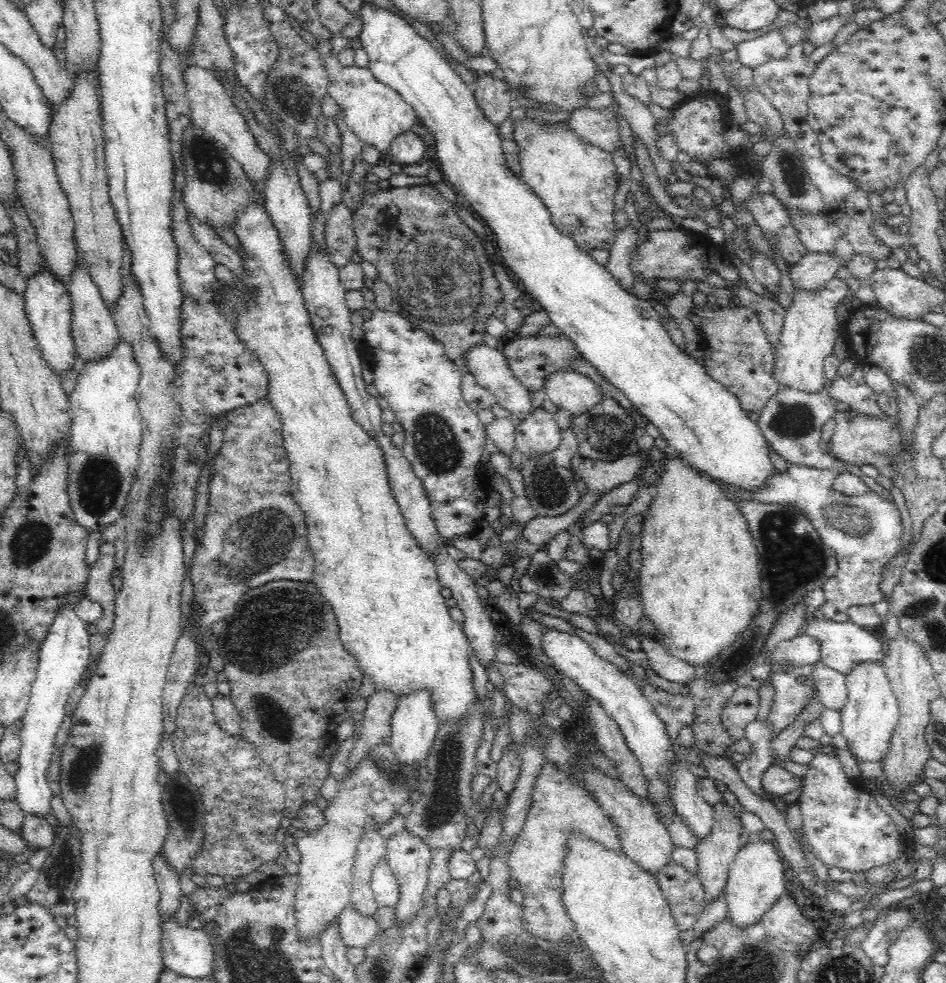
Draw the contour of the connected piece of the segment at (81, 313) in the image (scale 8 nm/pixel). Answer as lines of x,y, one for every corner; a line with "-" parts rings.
76,244
76,254
78,254
77,266
71,274
70,281
67,282
67,290
71,299
71,338
73,339
75,350
85,362
99,360
106,357
117,348
121,340
120,333
116,327
112,312
105,306
104,299
101,298
100,290
88,273
88,266
85,265
79,246

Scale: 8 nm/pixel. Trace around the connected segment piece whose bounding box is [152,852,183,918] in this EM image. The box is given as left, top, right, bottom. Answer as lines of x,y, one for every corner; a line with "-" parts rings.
163,852
152,861
155,869
155,882
157,883
161,898
159,902
159,913
163,918
174,916
180,906
180,897
183,895
181,891
181,877
170,866
164,858

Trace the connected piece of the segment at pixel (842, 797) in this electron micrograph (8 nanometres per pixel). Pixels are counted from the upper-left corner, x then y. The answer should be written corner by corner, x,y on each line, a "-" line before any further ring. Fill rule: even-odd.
816,751
804,774
804,788
795,796
804,816
805,840
812,852
823,860
828,869
842,868
854,874
865,873
870,868
890,864
900,858
902,836
892,818
883,812
873,796
851,785
843,771
826,772
827,757
827,754

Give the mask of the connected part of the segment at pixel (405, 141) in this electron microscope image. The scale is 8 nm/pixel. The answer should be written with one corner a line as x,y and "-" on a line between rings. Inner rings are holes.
408,131
391,142
389,154
400,165
424,162
424,158
432,158
432,150
425,143
426,140
420,135

